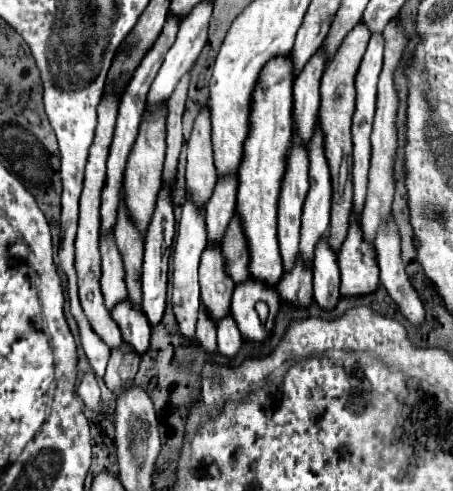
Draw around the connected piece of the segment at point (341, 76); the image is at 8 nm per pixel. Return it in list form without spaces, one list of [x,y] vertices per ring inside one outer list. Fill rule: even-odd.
[[[358,22],[350,34],[346,34],[342,46],[338,48],[338,54],[330,60],[326,66],[326,72],[322,76],[322,102],[320,102],[320,126],[324,132],[324,148],[326,148],[326,160],[330,166],[332,174],[332,222],[330,222],[330,234],[328,242],[330,246],[338,252],[346,232],[348,232],[348,216],[352,212],[352,178],[350,178],[350,166],[352,166],[352,136],[350,136],[350,126],[352,126],[352,114],[356,106],[356,88],[354,88],[354,78],[358,72],[358,66],[362,62],[362,54],[366,52],[366,42],[370,40],[370,30],[366,30],[364,22]]]

